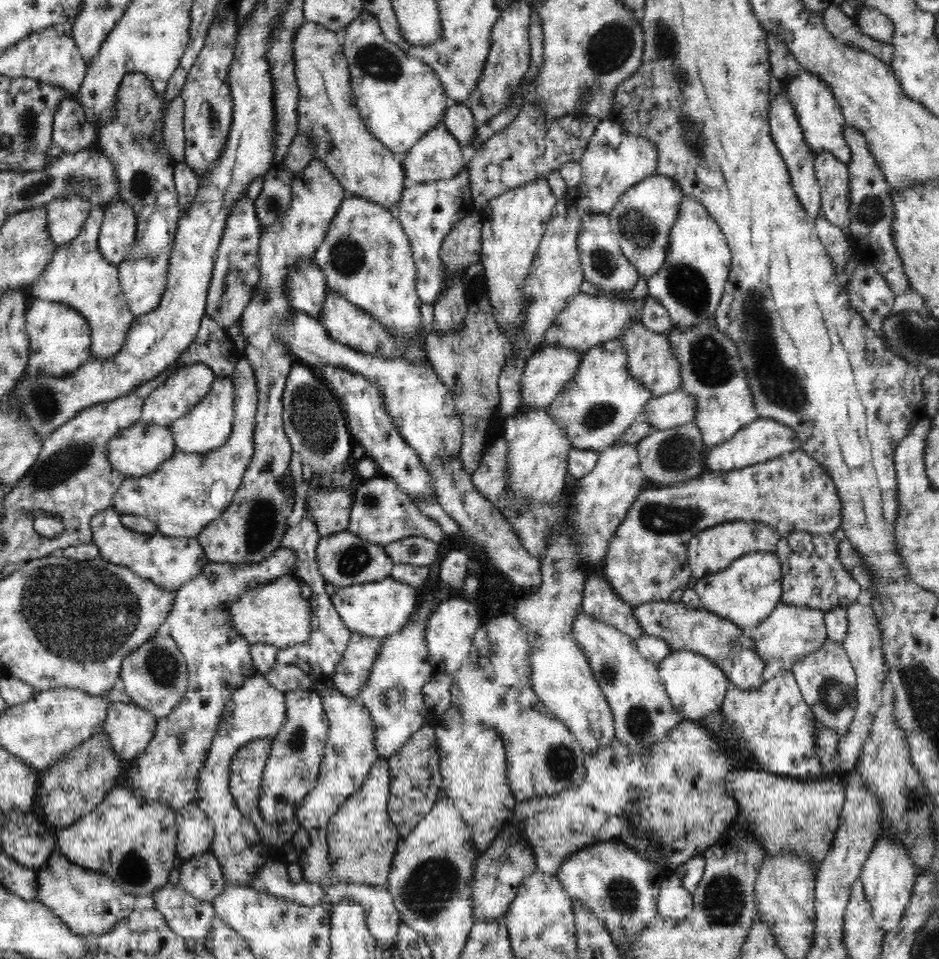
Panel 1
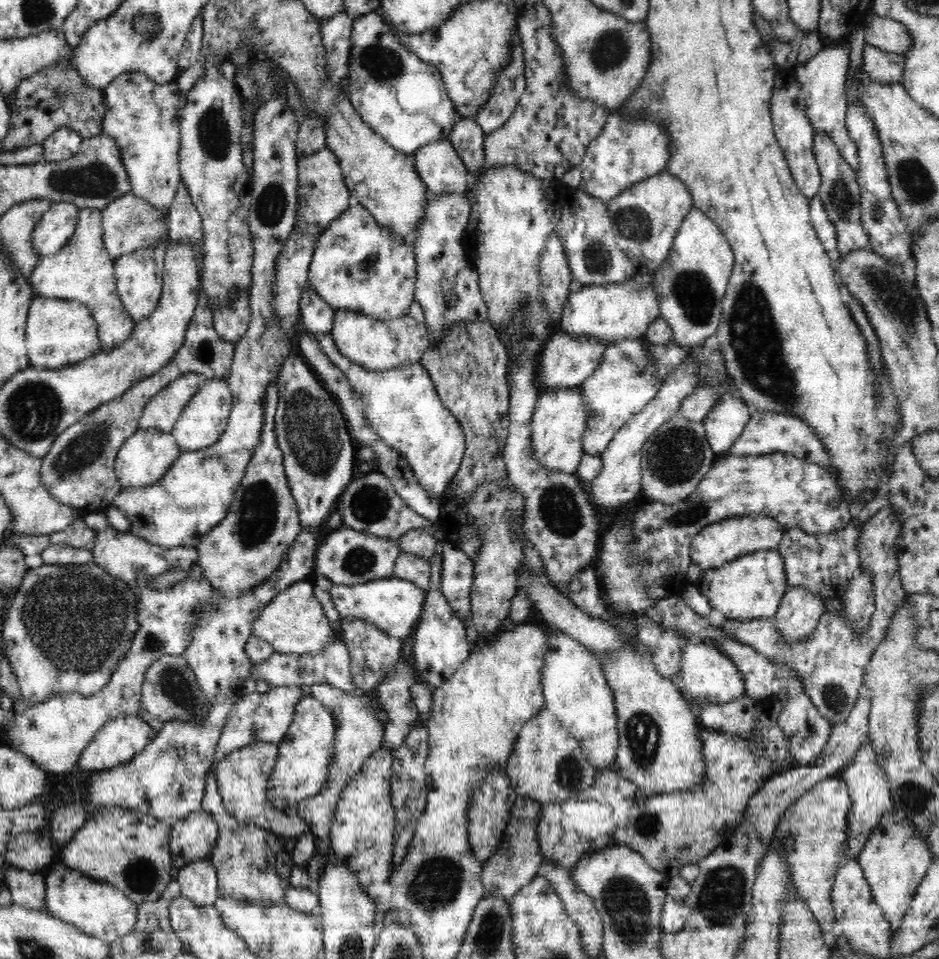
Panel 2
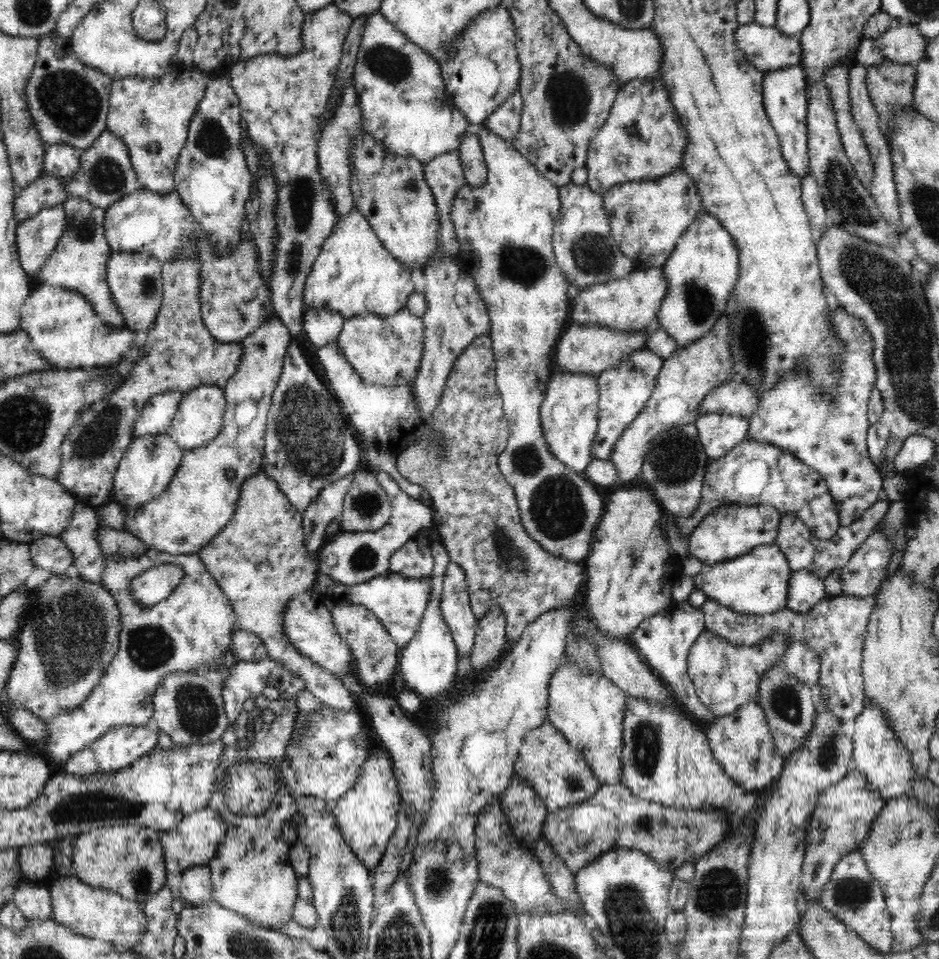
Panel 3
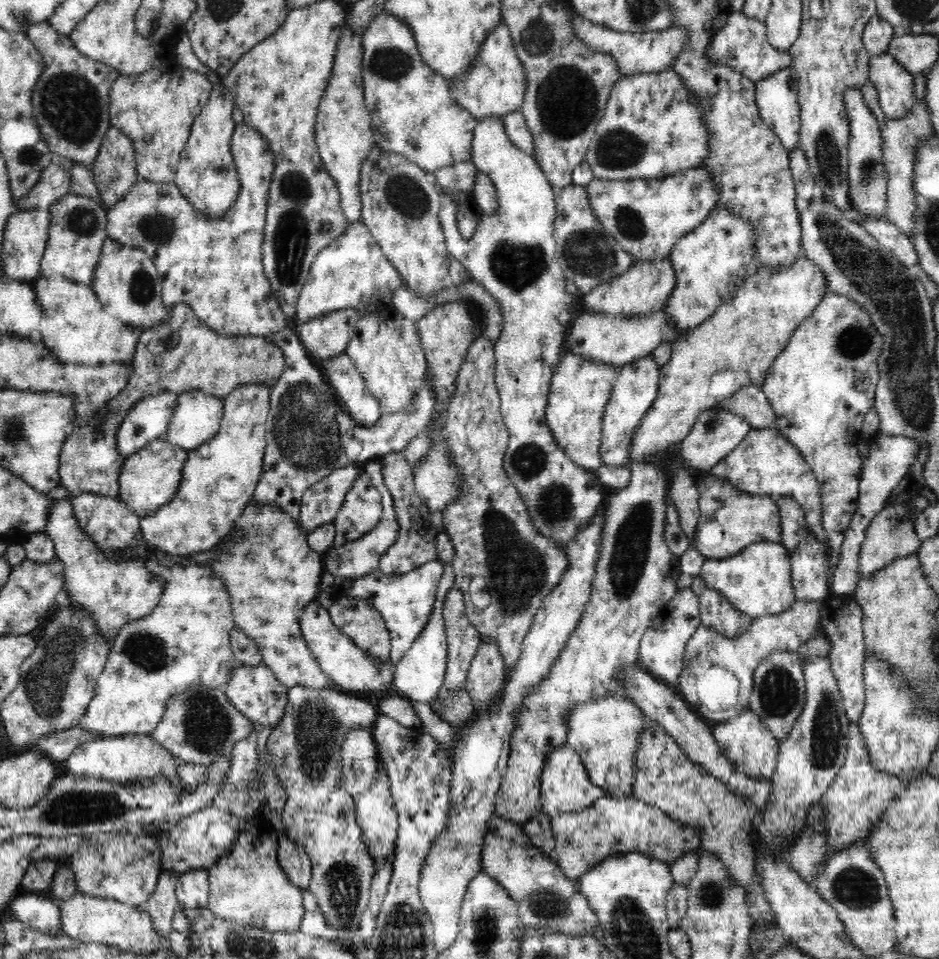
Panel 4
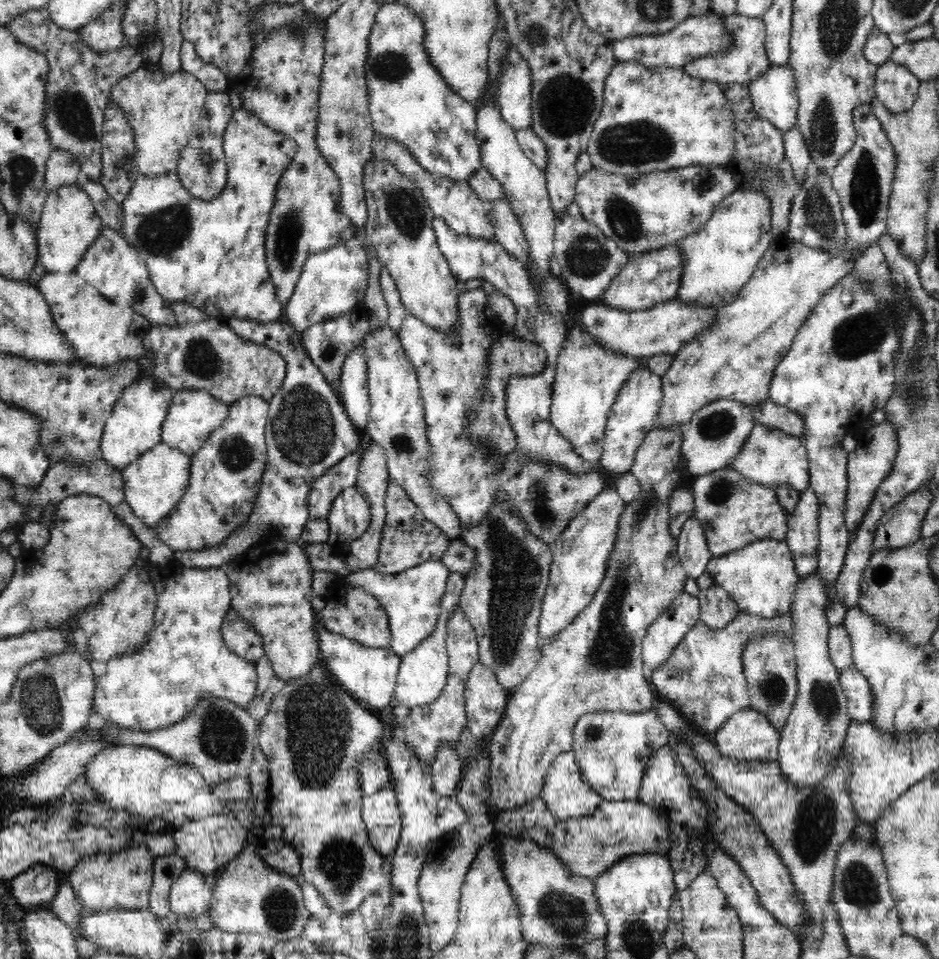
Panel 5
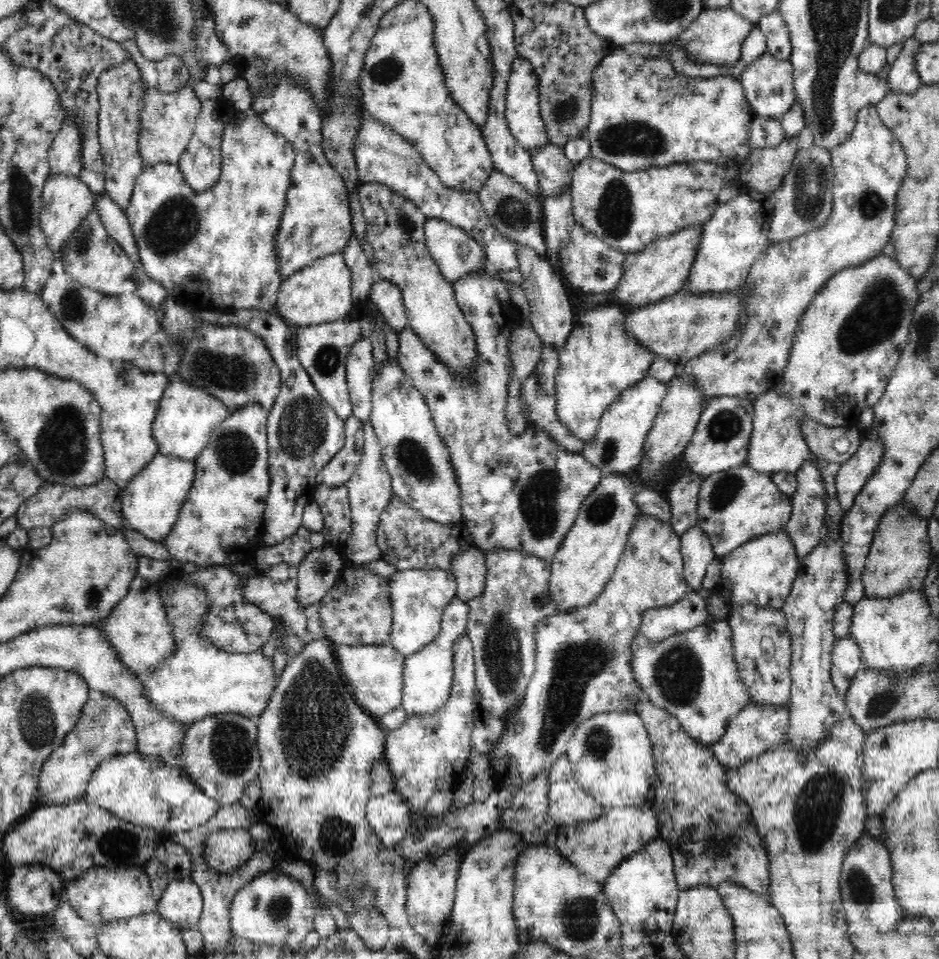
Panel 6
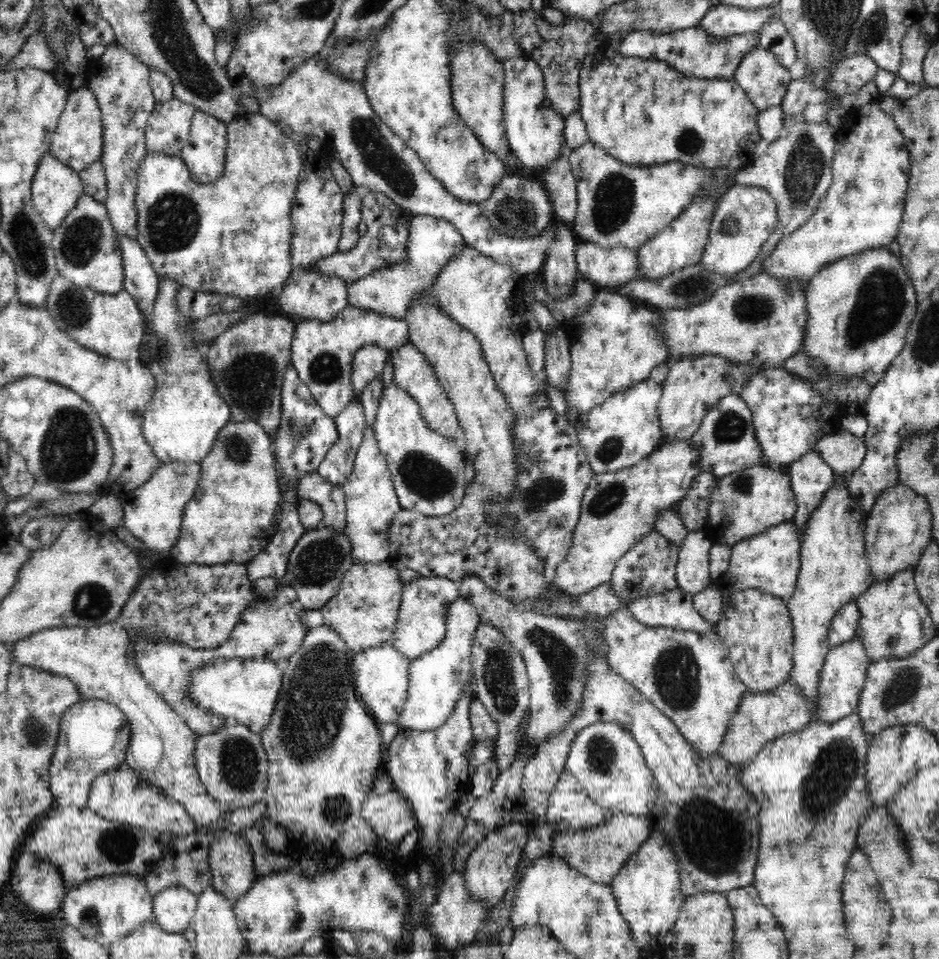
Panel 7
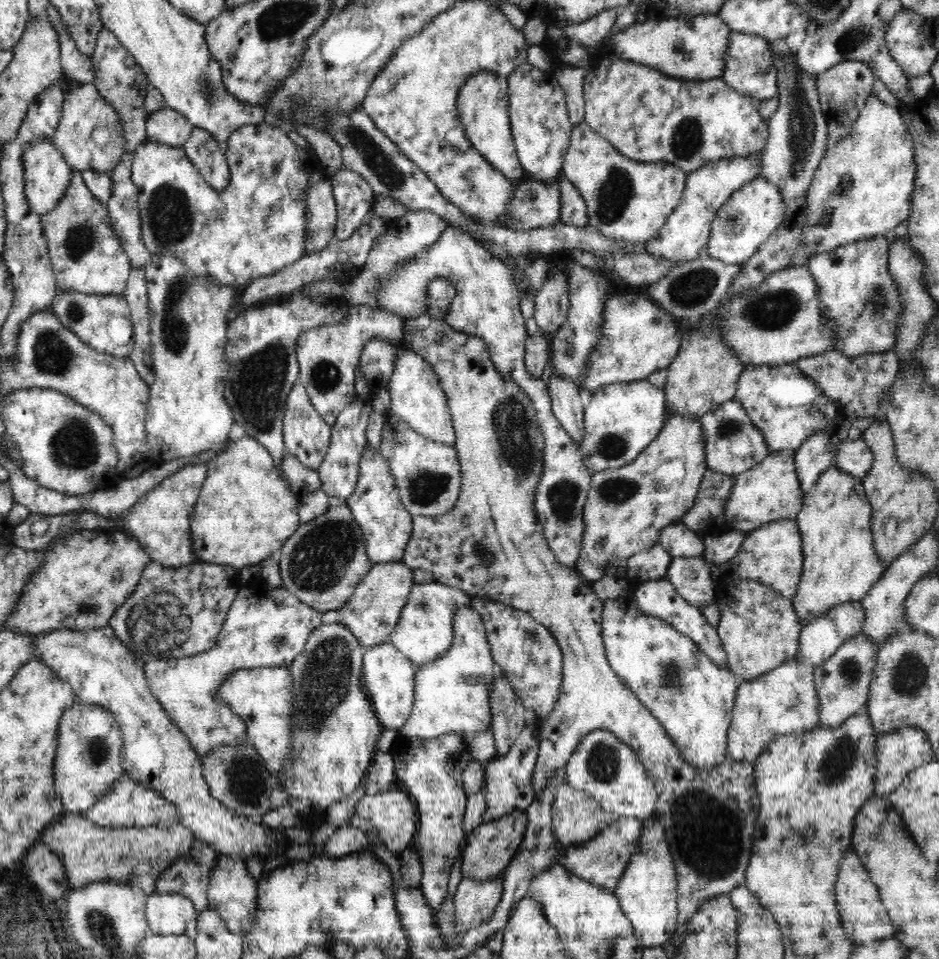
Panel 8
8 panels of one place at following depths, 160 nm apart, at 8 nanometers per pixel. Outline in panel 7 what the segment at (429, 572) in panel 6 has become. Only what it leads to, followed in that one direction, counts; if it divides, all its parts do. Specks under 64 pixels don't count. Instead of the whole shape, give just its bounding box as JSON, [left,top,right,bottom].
[393,578,460,661]

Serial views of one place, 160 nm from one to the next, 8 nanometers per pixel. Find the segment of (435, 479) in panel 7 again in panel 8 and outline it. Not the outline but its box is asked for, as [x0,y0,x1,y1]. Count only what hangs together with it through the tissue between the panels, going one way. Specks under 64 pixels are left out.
[379,414,462,518]

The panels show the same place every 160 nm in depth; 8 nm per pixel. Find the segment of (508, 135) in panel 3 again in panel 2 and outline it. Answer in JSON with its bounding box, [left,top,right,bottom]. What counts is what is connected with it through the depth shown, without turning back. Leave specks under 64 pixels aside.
[477,32,526,136]

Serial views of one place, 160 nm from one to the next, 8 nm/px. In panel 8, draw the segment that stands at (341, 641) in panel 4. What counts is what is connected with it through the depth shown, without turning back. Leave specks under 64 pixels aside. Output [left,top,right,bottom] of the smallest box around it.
[363,641,415,732]

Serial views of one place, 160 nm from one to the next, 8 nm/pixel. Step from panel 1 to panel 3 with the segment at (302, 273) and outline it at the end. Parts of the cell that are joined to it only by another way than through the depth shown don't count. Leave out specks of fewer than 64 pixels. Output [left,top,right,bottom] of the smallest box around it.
[302,308,345,350]

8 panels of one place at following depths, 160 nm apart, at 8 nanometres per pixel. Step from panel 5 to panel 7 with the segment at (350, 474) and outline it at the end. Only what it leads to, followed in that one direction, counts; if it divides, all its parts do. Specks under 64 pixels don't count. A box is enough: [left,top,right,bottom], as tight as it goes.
[317,401,367,486]

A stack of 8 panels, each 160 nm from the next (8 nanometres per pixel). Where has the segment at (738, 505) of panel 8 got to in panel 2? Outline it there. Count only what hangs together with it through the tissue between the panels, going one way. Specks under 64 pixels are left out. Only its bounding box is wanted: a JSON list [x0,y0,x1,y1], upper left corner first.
[691,514,784,570]

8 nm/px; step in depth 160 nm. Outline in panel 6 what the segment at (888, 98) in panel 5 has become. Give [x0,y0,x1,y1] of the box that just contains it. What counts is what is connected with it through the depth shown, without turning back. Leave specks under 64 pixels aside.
[887,37,923,93]

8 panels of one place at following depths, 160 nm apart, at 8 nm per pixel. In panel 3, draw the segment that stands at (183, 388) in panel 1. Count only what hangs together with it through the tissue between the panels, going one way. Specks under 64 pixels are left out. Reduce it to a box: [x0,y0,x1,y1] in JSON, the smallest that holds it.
[132,391,184,441]

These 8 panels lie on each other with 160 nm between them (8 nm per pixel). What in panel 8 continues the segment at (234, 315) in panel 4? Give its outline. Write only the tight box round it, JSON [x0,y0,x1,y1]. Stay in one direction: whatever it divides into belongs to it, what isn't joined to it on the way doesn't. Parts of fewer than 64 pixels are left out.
[131,121,312,286]

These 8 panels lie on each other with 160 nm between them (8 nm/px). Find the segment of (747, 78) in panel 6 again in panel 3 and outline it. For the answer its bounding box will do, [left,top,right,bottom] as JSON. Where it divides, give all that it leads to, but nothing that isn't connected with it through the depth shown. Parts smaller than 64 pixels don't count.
[762,65,809,180]

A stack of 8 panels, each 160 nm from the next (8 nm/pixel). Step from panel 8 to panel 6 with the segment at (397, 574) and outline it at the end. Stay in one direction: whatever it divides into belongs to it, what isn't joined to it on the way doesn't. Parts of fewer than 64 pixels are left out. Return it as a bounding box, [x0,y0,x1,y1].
[320,561,393,646]

